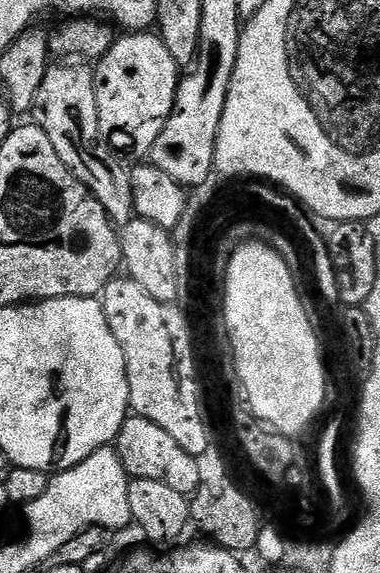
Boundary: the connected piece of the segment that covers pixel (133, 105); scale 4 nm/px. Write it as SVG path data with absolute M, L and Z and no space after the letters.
M127 32L116 37L109 52L105 52L105 56L94 63L93 69L95 71L100 139L119 156L122 154L150 155L157 136L161 136L161 132L173 112L175 93L181 77L181 67L175 63L173 56L169 56L169 48L165 48L158 33Z

